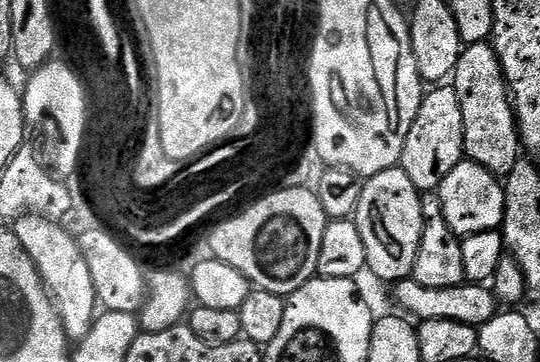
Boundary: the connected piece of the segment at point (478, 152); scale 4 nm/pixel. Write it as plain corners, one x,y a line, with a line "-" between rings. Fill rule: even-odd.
492,43
466,44
462,47
461,57
451,77
451,86
457,92
459,110
463,110
465,156
498,178
509,176
511,170
515,170
515,162
522,159
523,145
521,134
517,131
517,113
513,110
509,85
505,83
505,75

